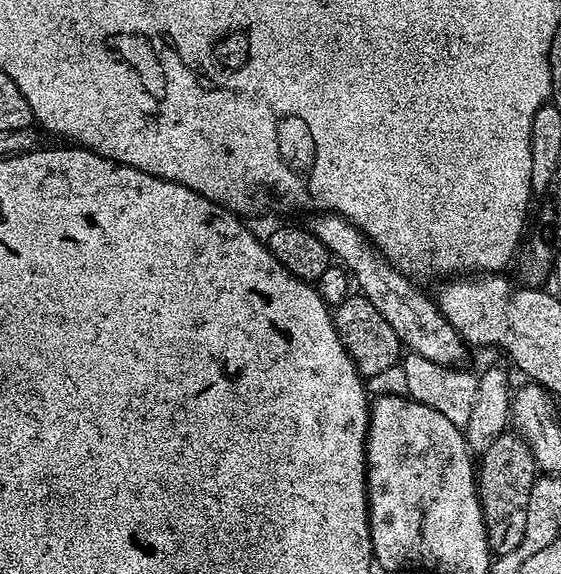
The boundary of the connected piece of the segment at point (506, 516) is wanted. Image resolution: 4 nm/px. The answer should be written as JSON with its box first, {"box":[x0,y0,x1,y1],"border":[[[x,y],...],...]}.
{"box":[475,431,539,556],"border":[[[504,431],[487,446],[485,452],[480,453],[475,479],[490,553],[506,556],[519,546],[519,542],[523,542],[523,529],[527,527],[527,502],[531,502],[531,486],[538,475],[539,469],[527,442],[512,431]]]}

